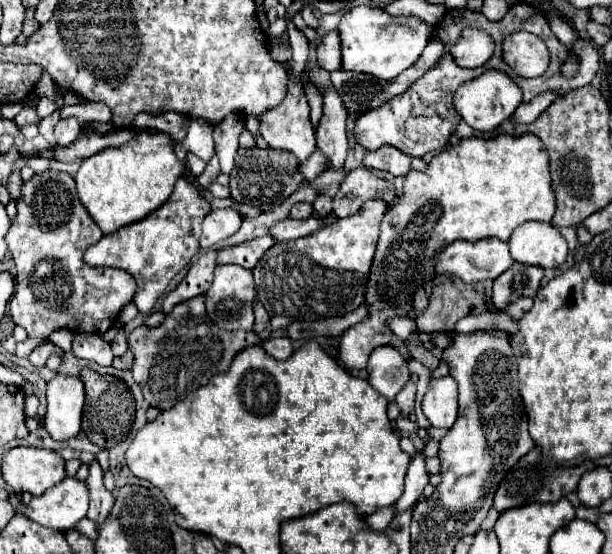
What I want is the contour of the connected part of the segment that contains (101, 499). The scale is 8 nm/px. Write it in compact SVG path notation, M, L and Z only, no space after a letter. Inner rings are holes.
M98 460L90 464L90 476L86 478L86 484L90 490L90 510L86 518L100 526L106 522L106 516L110 514L110 508L114 506L114 496L102 484L102 468Z

